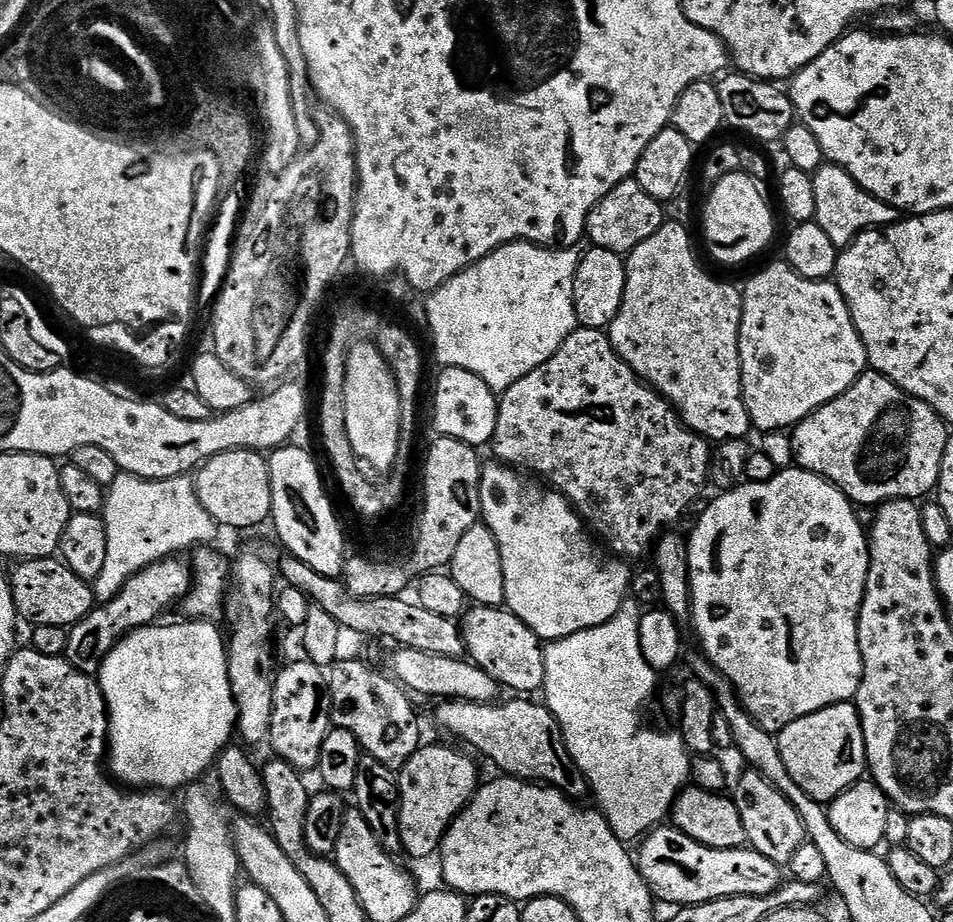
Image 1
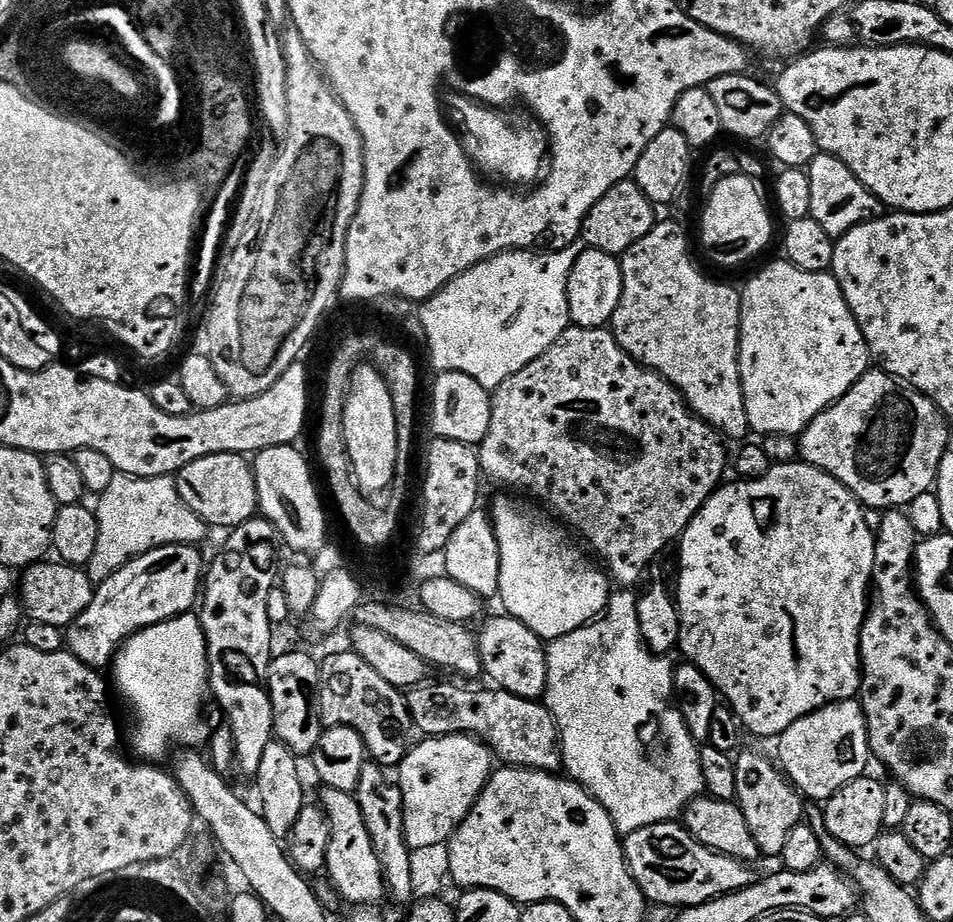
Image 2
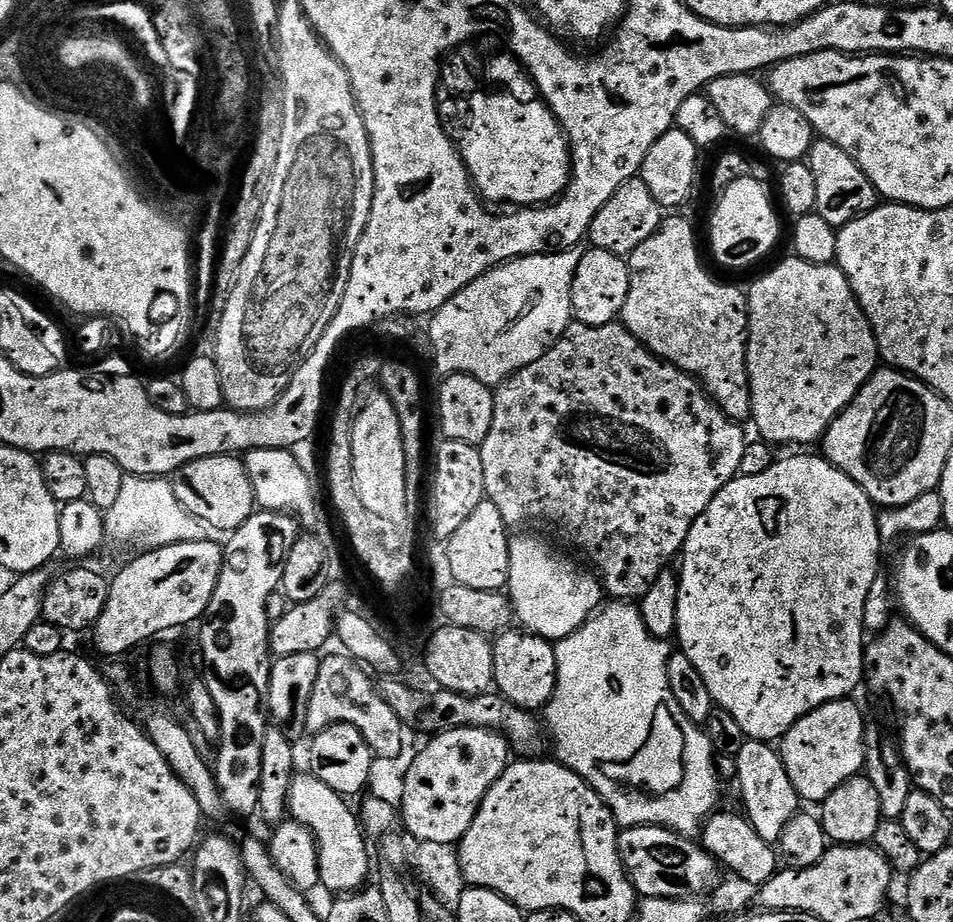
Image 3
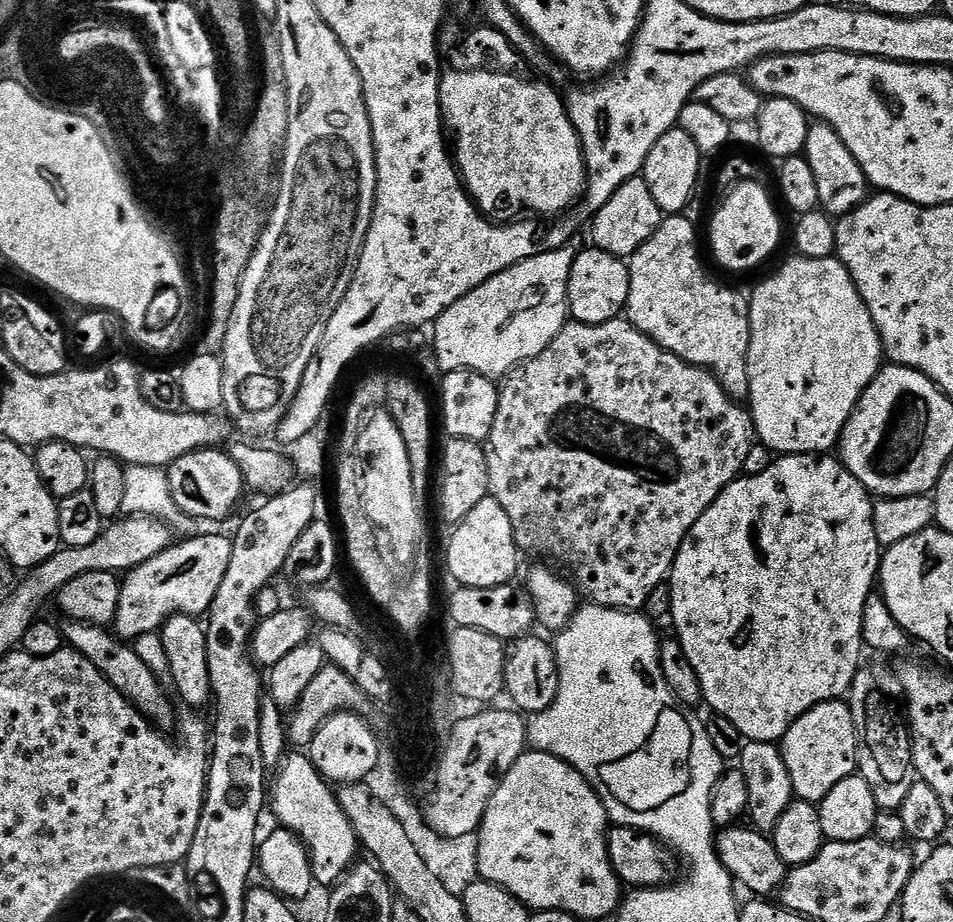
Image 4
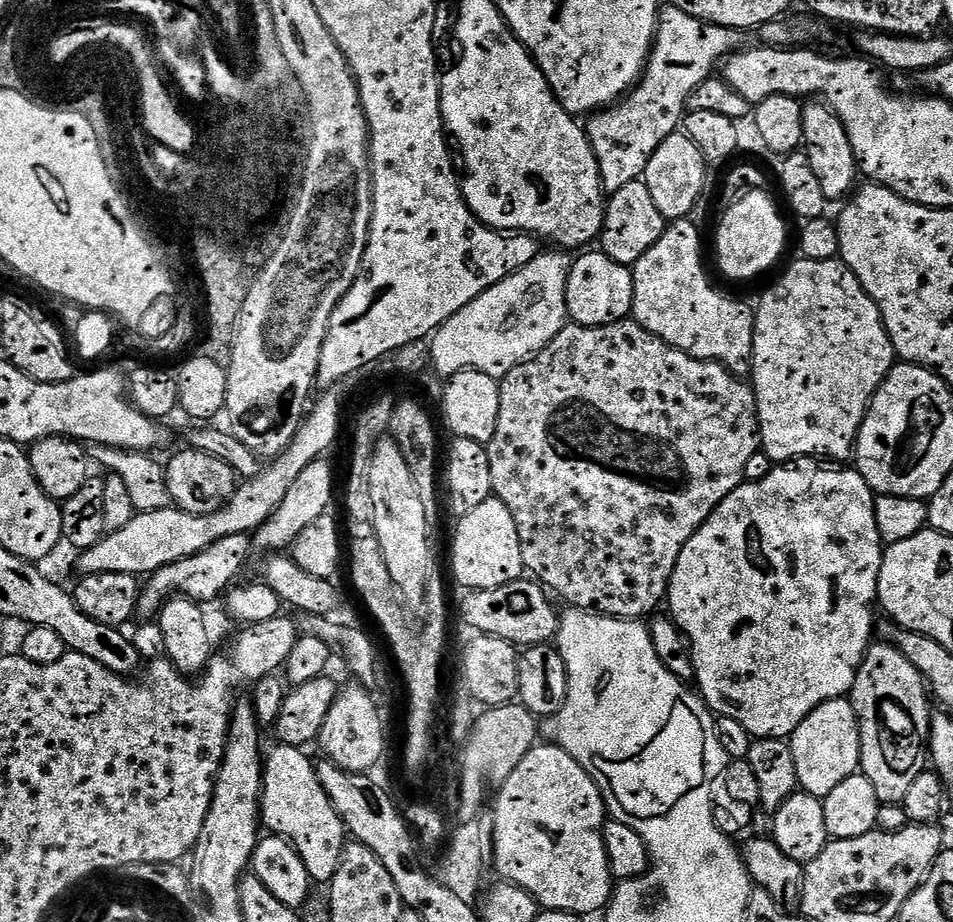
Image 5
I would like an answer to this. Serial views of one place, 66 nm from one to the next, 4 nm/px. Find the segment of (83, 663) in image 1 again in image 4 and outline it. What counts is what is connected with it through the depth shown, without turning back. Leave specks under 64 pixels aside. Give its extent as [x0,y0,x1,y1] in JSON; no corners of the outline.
[114,536,232,642]

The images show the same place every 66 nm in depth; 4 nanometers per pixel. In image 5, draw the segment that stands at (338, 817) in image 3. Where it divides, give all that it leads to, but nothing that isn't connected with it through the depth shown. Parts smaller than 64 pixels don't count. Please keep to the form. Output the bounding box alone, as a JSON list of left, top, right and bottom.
[260,743,346,885]

